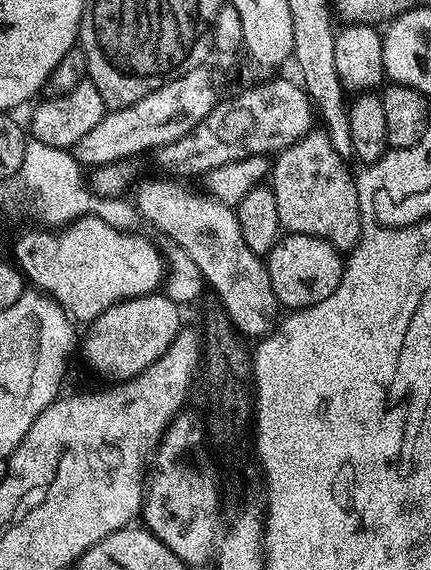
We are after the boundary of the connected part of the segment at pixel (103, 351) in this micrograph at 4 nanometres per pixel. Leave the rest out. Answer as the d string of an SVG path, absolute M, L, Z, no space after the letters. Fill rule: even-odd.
M153 293L151 295L139 295L133 299L123 299L120 303L113 304L112 307L106 309L99 317L87 324L85 335L82 335L82 343L84 339L84 359L88 362L88 367L92 371L97 371L102 378L108 379L104 381L123 381L125 379L133 379L138 373L145 371L150 364L158 361L158 357L162 357L162 353L166 353L168 346L174 341L174 337L182 330L182 323L180 323L181 308L173 301L168 299L164 293Z

